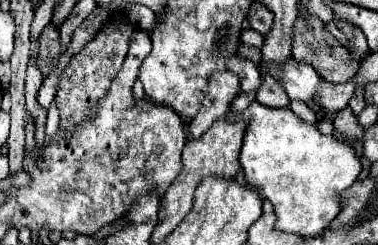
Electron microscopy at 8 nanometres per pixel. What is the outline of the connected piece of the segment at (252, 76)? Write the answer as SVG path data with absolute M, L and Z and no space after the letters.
M232 57L228 59L228 69L234 71L238 77L240 77L240 83L242 83L242 91L244 93L250 93L250 91L256 91L260 87L260 73L258 73L258 67L252 63L252 61L246 61L246 59L240 59L240 57Z

